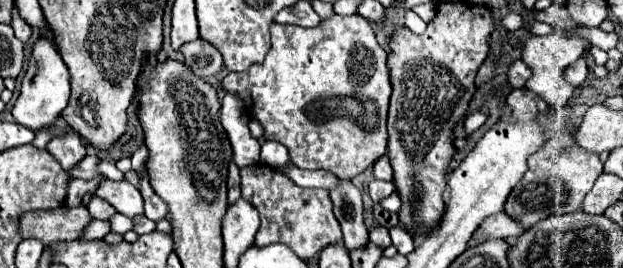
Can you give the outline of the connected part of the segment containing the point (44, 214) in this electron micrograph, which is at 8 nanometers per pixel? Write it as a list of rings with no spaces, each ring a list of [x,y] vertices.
[[[84,206],[78,208],[54,208],[54,210],[34,210],[20,218],[22,238],[36,238],[44,246],[54,242],[68,242],[80,238],[84,226],[90,222],[90,214]]]

